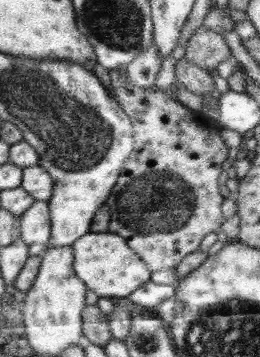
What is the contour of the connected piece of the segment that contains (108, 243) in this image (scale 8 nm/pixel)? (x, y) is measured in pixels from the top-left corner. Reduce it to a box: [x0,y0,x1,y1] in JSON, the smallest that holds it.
[74,232,151,297]

